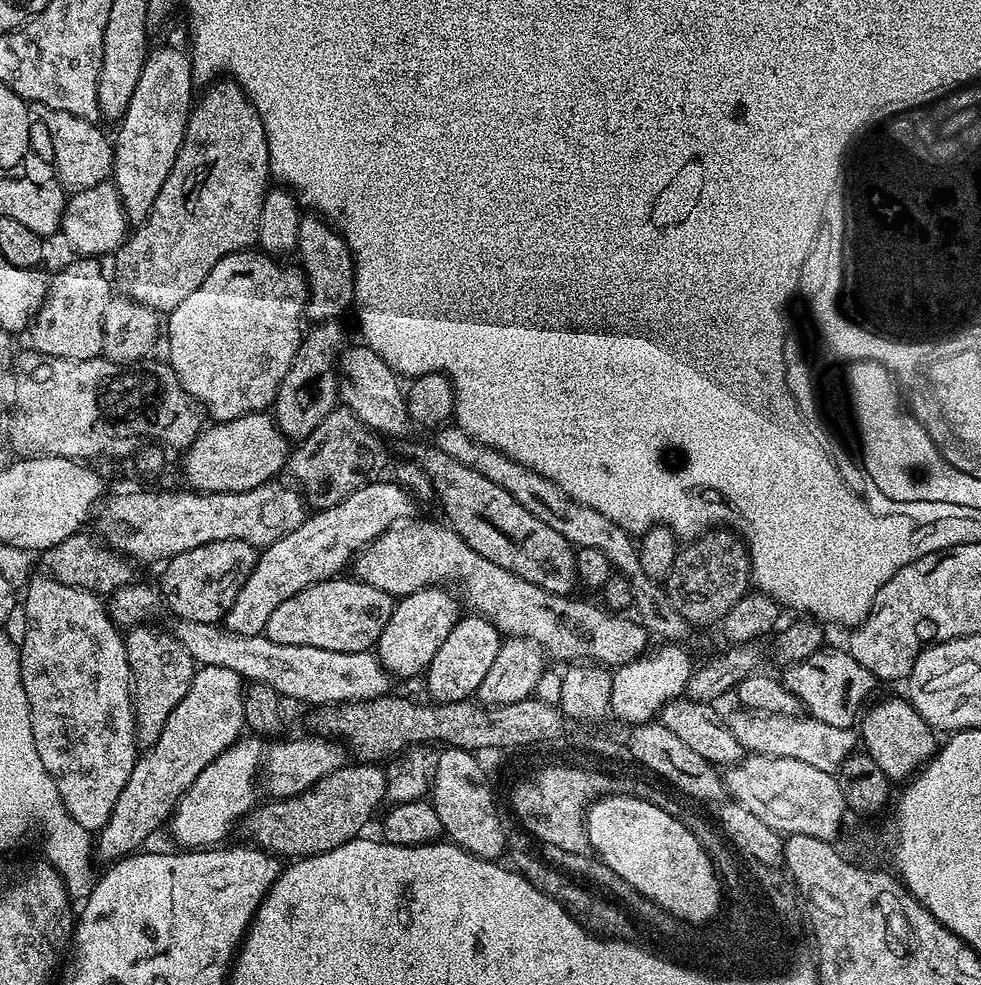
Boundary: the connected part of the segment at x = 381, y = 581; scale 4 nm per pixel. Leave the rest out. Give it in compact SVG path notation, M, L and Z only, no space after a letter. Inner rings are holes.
M408 518L393 524L381 536L374 538L374 542L357 552L354 561L355 579L394 598L409 596L423 588L457 584L463 603L467 607L469 604L472 607L469 609L475 615L486 617L499 630L501 637L521 636L533 640L551 659L553 656L556 660L568 660L564 662L588 661L615 670L649 651L650 633L627 615L607 611L596 602L587 604L584 600L572 600L576 598L571 595L555 596L552 592L534 586L534 582L526 582L526 578L518 578L518 574L510 574L510 570L502 570L502 566L494 566L494 562L482 558L482 554L470 550L470 546L466 546L464 539L447 523L435 524L432 520L416 519Z

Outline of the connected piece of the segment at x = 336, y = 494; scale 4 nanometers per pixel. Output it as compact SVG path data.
M337 406L305 440L291 449L286 465L287 475L297 480L305 501L323 510L342 502L354 490L373 483L384 468L384 444L379 435L363 424L350 409Z

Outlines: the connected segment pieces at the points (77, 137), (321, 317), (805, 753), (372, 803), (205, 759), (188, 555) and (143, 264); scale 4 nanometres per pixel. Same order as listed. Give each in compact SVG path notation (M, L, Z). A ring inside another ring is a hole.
M48 110L43 114L48 136L52 139L50 160L55 167L56 177L65 189L77 192L105 183L112 176L113 141L104 137L103 130L99 128L101 125L74 114L66 114L62 110Z
M316 214L301 215L300 225L298 226L298 242L296 252L300 261L299 267L304 274L304 281L308 283L308 307L306 309L307 319L312 322L323 322L325 320L336 320L344 311L353 307L354 298L354 262L352 252L348 248L348 243L340 237L339 232L328 223L327 220Z
M736 710L732 717L727 717L726 723L745 753L774 758L798 758L798 762L806 762L817 770L826 770L833 774L840 771L848 756L855 753L858 748L858 736L853 729L828 726L808 714L779 716L765 712Z
M346 762L302 794L276 798L268 802L272 804L261 803L253 808L244 817L242 828L248 831L255 847L277 858L317 856L357 839L385 796L386 772L379 763Z
M200 666L197 667L194 678L190 682L190 690L186 690L186 694L182 698L182 702L178 702L178 706L174 706L174 710L170 714L170 718L166 718L166 726L162 726L162 734L158 734L158 742L151 745L147 749L148 752L137 759L134 770L130 774L130 778L126 778L126 786L122 786L122 794L118 794L118 802L114 802L114 810L110 814L110 818L106 822L106 826L101 828L94 840L94 848L97 853L100 852L108 859L108 862L122 860L126 856L131 856L145 847L144 840L148 840L160 827L169 823L170 817L175 809L176 803L182 798L182 794L186 794L186 790L194 782L194 778L198 778L198 774L202 774L202 770L206 770L206 766L210 766L210 762L214 762L214 758L218 758L218 754L222 754L237 740L241 739L242 733L245 731L244 722L244 693L246 691L245 681L234 670L228 670L226 666Z
M241 540L206 542L206 546L194 546L194 550L171 557L163 565L164 573L158 583L159 595L163 603L164 600L168 603L176 620L220 624L230 606L234 606L234 598L238 598L242 582L250 578L257 555L257 549Z
M220 78L209 83L205 88L208 89L201 96L199 93L198 99L188 115L184 141L178 150L174 166L171 167L170 174L167 175L166 182L162 185L162 190L159 190L157 198L154 199L149 216L131 229L130 235L114 253L114 259L116 259L115 287L129 300L138 302L147 308L152 308L157 314L172 312L174 306L179 306L186 297L194 294L194 290L198 290L198 286L202 286L206 274L210 274L210 270L214 270L214 266L222 258L226 258L232 252L243 252L251 249L257 243L256 235L258 234L258 222L262 218L262 202L264 201L264 193L270 184L270 150L266 142L266 130L262 126L262 118L258 114L258 110L250 102L250 98L244 93L242 86L238 86L236 81L231 78Z

